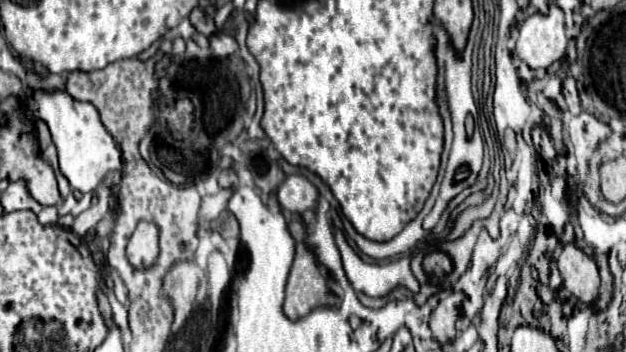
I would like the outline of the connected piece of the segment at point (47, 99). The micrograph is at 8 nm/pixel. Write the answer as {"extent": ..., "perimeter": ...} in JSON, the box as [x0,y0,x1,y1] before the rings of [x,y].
{"extent":[23,91,123,193],"perimeter":[[[67,91],[55,93],[35,93],[33,99],[23,97],[33,111],[35,119],[43,119],[49,125],[53,143],[59,151],[59,167],[61,173],[69,179],[71,187],[89,193],[95,191],[97,185],[107,177],[107,173],[123,167],[121,151],[109,131],[103,127],[97,109],[91,103],[75,101]]]}

